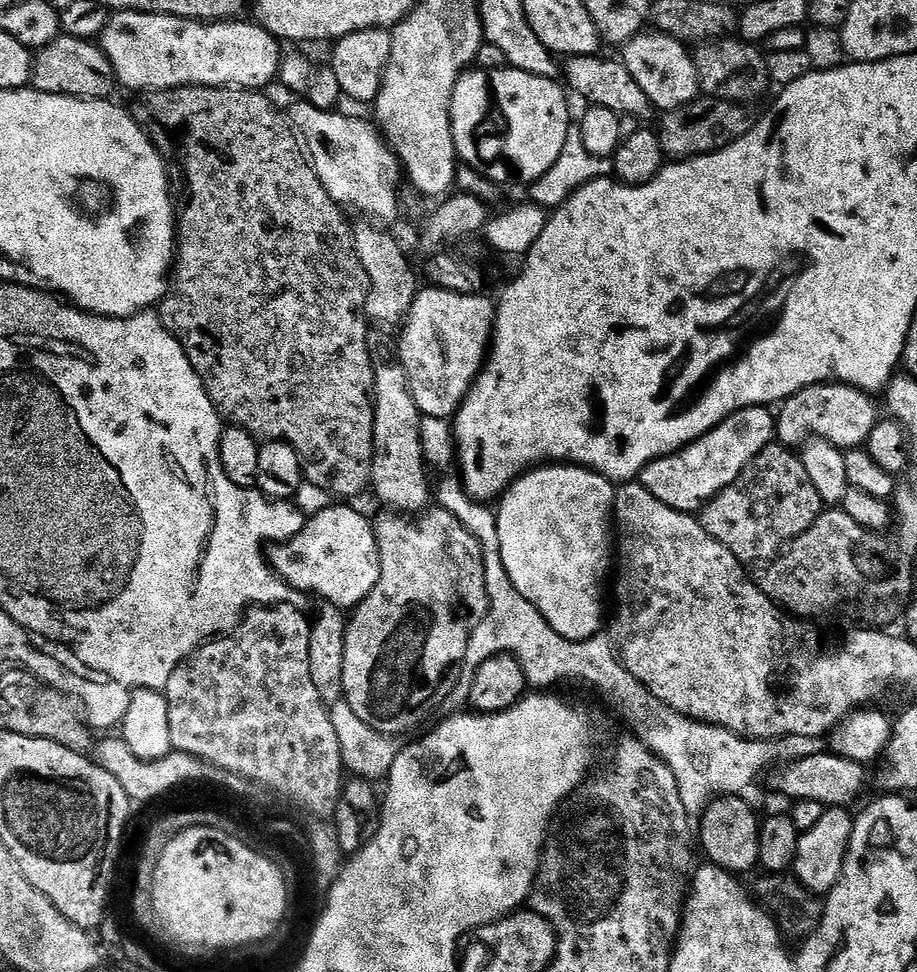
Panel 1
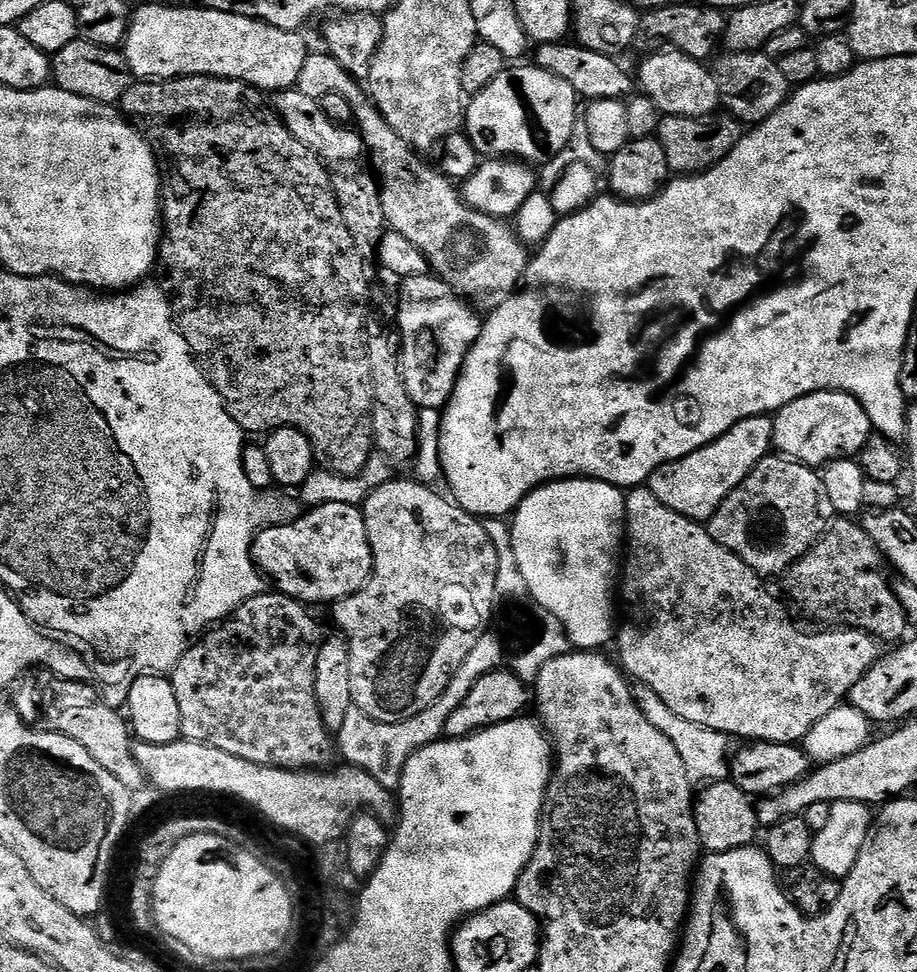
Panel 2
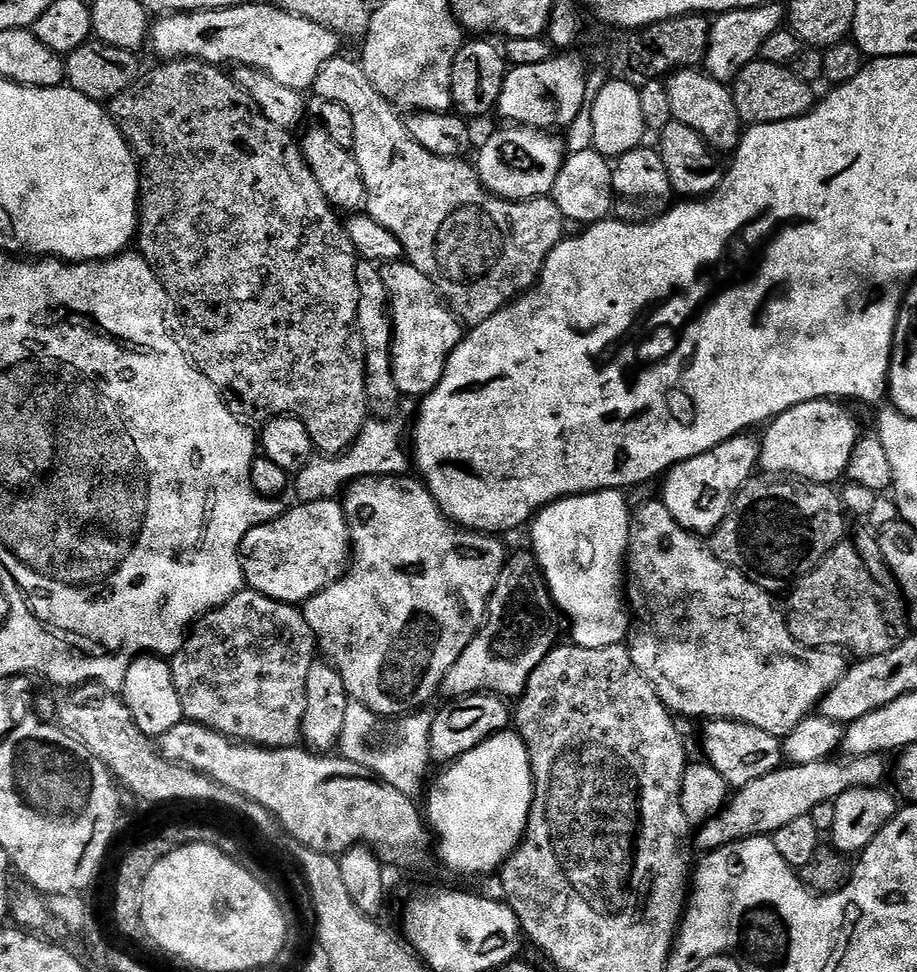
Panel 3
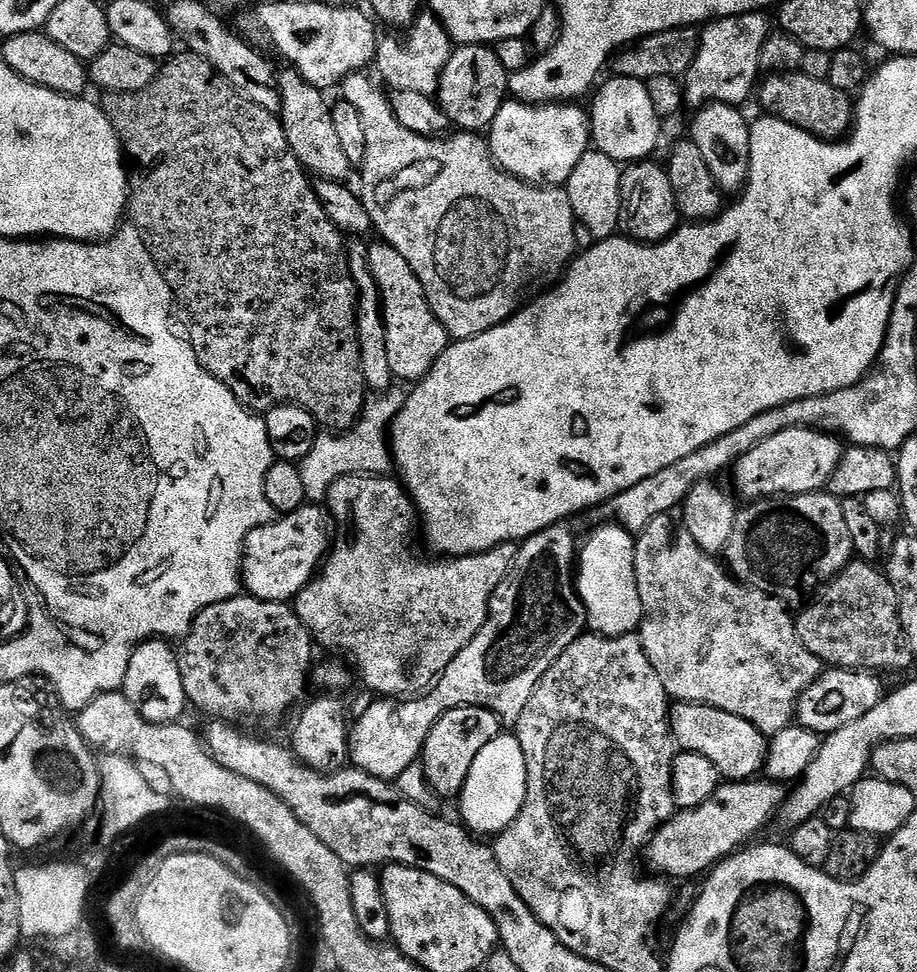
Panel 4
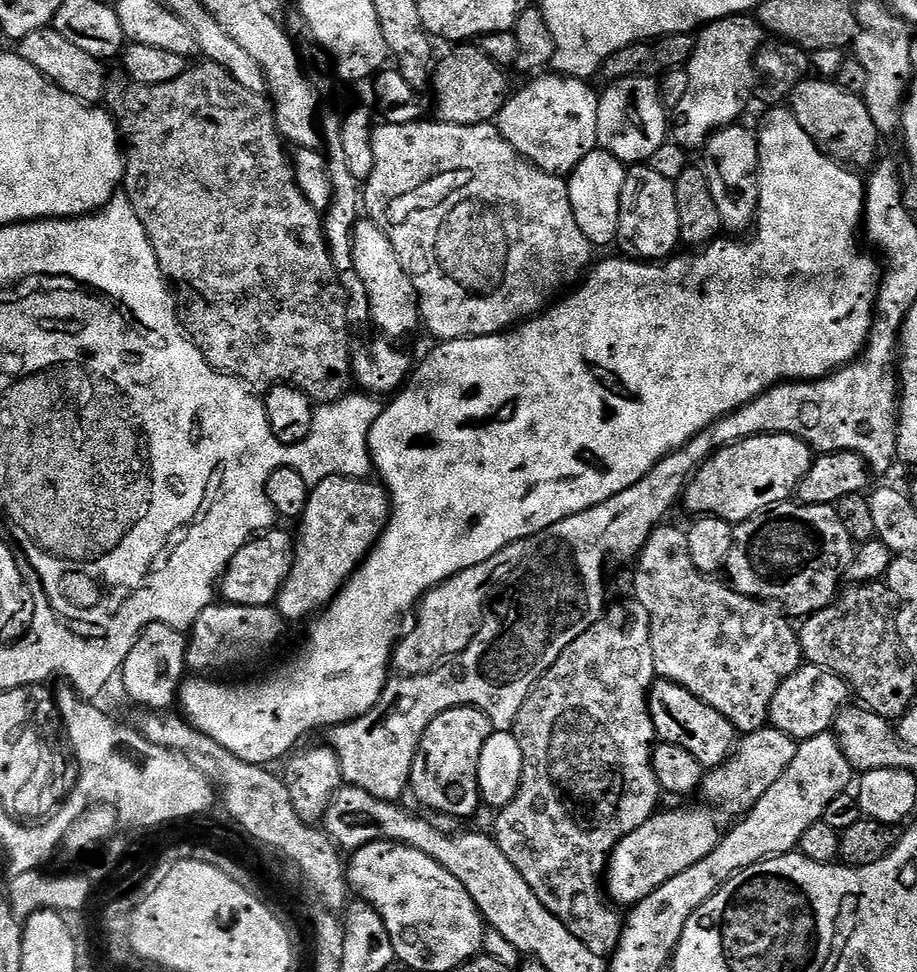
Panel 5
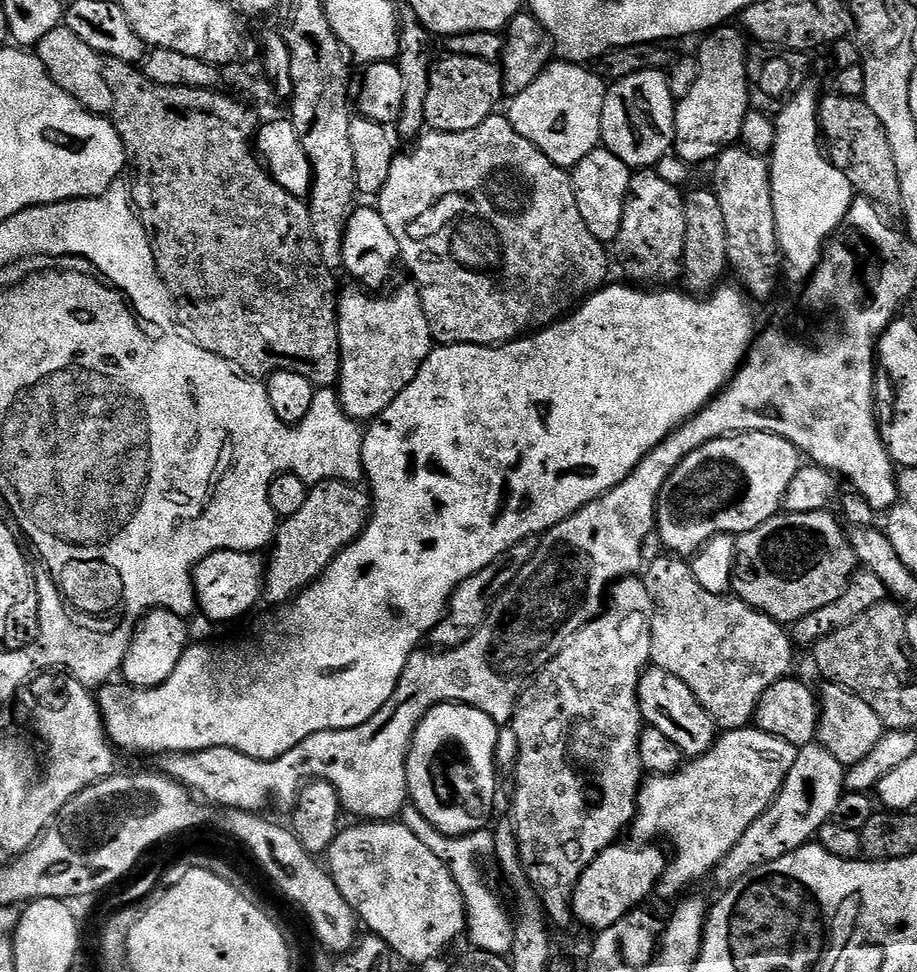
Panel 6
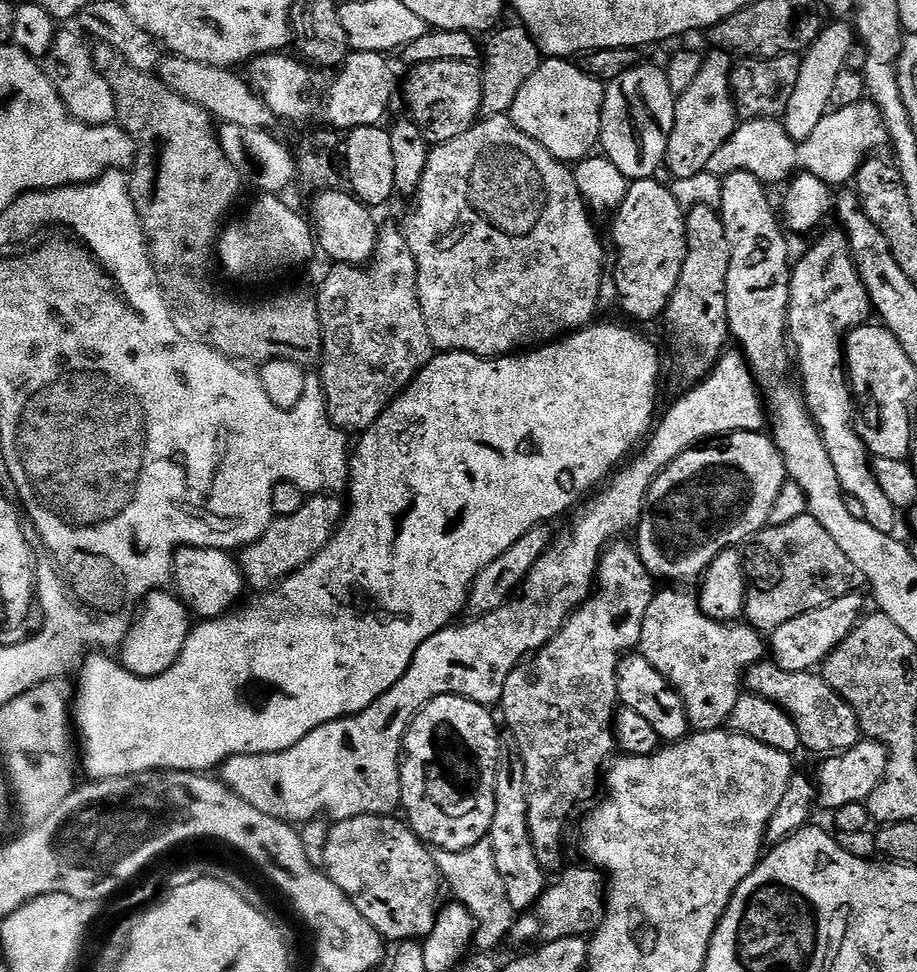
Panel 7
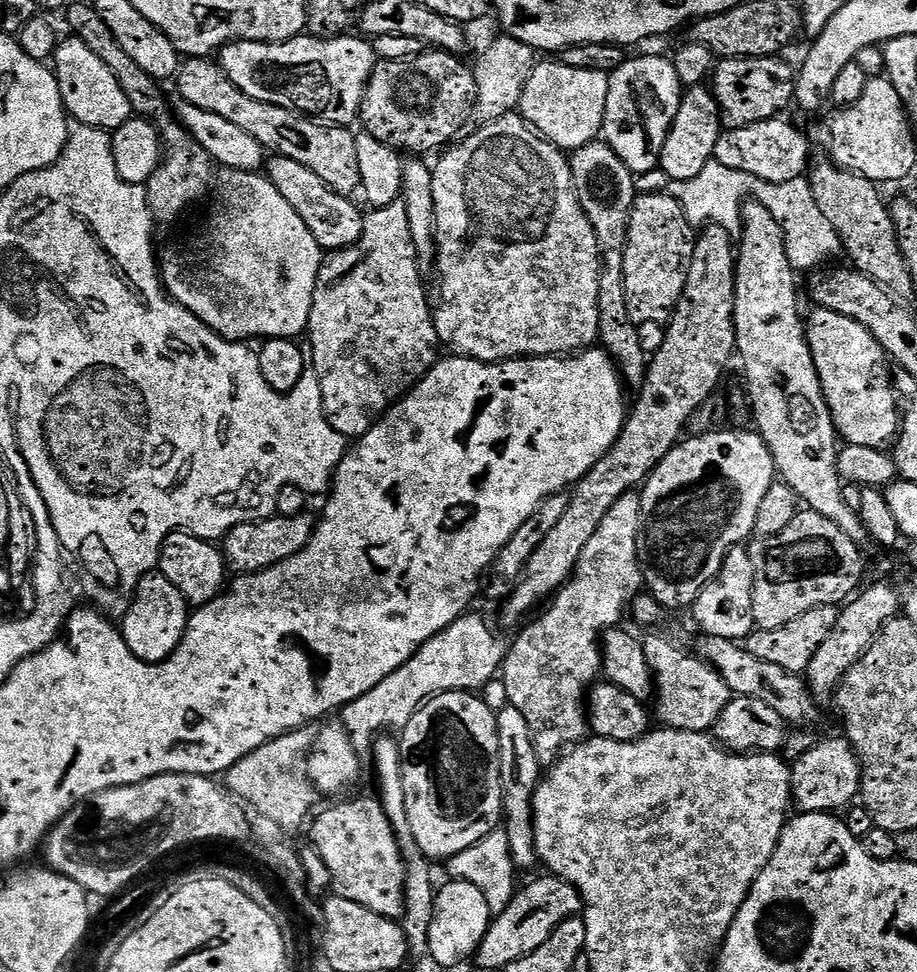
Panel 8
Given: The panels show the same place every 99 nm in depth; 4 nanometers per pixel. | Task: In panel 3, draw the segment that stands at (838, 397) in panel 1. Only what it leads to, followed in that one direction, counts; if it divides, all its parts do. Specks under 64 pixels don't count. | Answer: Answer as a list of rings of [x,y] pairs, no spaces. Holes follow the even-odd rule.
[[[836,398],[811,400],[810,402],[802,402],[777,416],[775,420],[771,421],[770,427],[767,429],[769,432],[762,436],[759,467],[765,468],[768,472],[773,472],[776,475],[773,477],[776,478],[799,478],[810,484],[835,485],[837,483],[835,480],[847,473],[850,458],[854,454],[854,448],[862,435],[862,429],[856,425],[855,418],[843,407],[847,408]]]

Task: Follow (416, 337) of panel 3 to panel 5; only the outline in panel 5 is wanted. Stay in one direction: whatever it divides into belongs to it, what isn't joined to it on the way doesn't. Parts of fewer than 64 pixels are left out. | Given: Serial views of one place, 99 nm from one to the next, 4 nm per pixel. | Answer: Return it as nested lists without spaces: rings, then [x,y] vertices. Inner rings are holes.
[[[362,218],[354,226],[352,233],[354,234],[354,270],[366,286],[371,323],[373,325],[376,323],[376,328],[380,331],[377,333],[400,342],[403,336],[410,335],[422,324],[420,305],[414,286],[406,270],[402,270],[402,262],[383,228],[378,227],[372,220]]]

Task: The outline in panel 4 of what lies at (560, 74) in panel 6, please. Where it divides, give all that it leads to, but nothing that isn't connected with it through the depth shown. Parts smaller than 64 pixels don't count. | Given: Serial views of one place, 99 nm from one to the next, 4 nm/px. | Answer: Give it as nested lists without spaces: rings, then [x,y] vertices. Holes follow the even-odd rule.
[[[515,98],[504,101],[502,110],[498,110],[498,118],[494,118],[491,128],[487,129],[486,139],[488,149],[498,167],[511,176],[524,180],[527,184],[537,186],[564,186],[574,173],[582,156],[589,152],[592,138],[592,126],[587,111],[580,109],[576,102],[561,102],[559,104],[524,104]]]

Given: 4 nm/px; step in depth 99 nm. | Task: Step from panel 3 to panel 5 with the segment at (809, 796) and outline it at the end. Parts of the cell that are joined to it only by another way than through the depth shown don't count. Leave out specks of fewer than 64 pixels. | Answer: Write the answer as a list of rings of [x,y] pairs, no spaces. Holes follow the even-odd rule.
[[[703,807],[693,812],[688,808],[657,811],[645,824],[638,826],[638,830],[616,843],[606,869],[606,896],[613,905],[636,904],[646,898],[646,894],[658,890],[662,882],[670,882],[674,874],[682,874],[682,870],[694,866],[694,862],[702,862],[706,854],[720,845],[722,827],[715,816],[717,813],[711,807]]]

